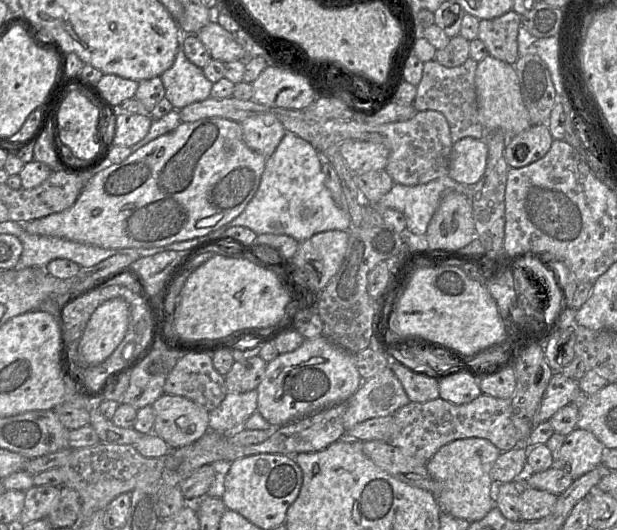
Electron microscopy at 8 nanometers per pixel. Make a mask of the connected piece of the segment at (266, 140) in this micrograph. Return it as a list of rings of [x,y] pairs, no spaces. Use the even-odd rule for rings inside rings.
[[[255,115],[241,122],[243,141],[253,151],[270,157],[286,130],[274,115]]]

